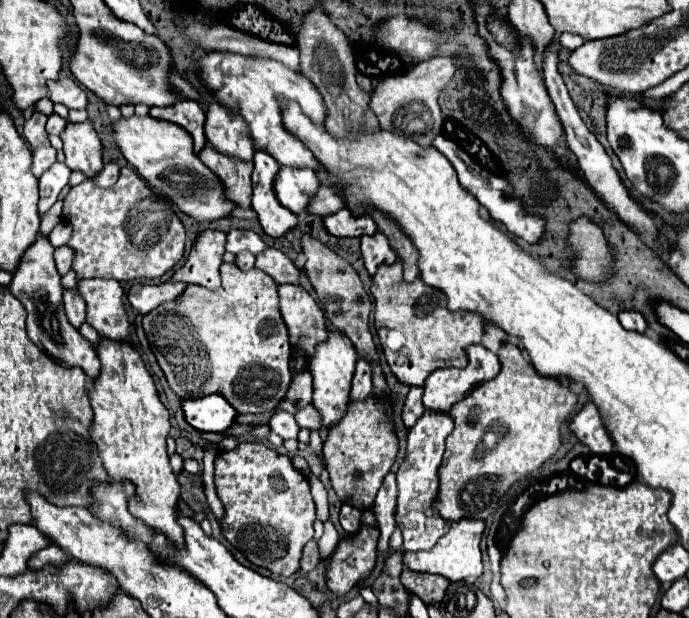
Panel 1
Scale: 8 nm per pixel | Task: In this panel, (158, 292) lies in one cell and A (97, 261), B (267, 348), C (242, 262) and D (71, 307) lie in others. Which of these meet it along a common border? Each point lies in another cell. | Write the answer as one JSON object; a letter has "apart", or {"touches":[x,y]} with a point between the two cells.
{"A":{"touches":[143,281]},"B":{"touches":[167,301]},"C":"apart","D":"apart"}

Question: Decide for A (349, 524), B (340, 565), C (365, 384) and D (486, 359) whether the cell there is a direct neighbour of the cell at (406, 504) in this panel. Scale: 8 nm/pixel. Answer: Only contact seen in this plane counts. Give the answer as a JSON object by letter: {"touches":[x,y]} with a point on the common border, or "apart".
{"A":"apart","B":"apart","C":"apart","D":{"touches":[436,411]}}

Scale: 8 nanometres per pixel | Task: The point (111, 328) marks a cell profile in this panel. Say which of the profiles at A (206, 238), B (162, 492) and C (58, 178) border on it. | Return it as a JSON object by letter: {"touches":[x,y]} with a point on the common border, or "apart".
{"A":"apart","B":{"touches":[115,341]},"C":"apart"}

